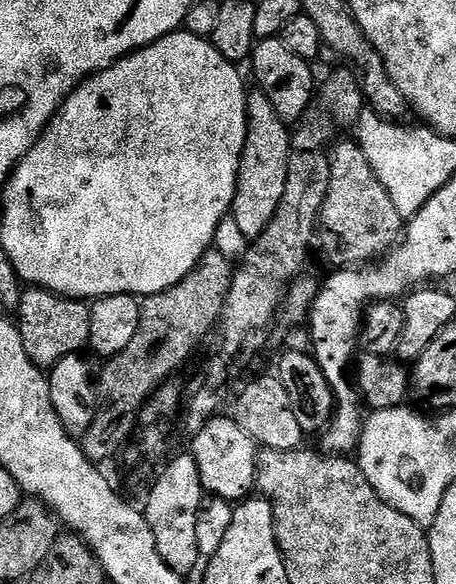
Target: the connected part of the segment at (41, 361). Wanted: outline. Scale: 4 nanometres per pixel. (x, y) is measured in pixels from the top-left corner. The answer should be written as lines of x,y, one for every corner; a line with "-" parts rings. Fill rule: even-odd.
27,286
16,308
16,322
22,333
24,349
37,367
49,369
64,357
77,355
90,341
90,307
81,299
57,295
45,287

